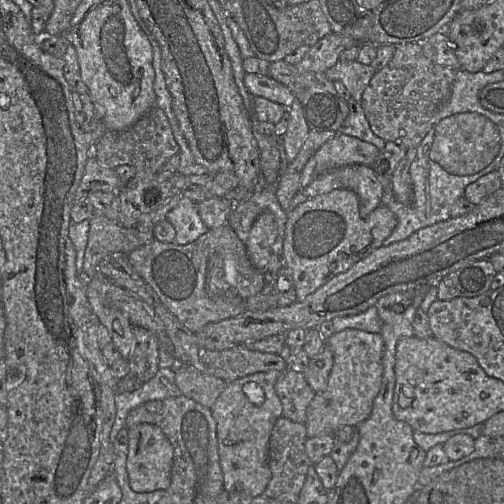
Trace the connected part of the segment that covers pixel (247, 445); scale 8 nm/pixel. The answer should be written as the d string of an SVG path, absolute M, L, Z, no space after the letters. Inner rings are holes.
M281 371L257 372L227 382L225 389L210 408L216 422L219 462L223 475L223 488L226 491L241 490L251 496L263 494L269 480L269 468L266 462L266 445L269 430L278 417L281 417L281 403L275 393L274 385Z

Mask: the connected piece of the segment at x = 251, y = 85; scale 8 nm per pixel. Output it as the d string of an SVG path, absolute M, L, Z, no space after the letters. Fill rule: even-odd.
M246 73L243 83L250 94L277 102L286 109L289 109L296 99L294 94L286 86L269 75Z

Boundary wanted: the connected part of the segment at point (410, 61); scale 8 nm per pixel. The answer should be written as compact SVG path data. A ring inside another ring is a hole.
M401 43L395 45L394 52L386 65L379 71L373 71L359 102L371 131L385 142L392 141L404 149L420 145L431 126L431 119L438 109L448 100L456 70L437 64L427 58L421 43Z

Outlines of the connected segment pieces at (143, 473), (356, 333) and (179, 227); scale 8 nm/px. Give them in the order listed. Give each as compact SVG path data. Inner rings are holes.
M141 423L127 428L128 451L126 471L129 484L137 493L148 493L155 490L165 491L171 480L173 448L162 430L149 423Z
M347 328L333 333L325 344L332 352L333 367L327 387L315 393L306 409L303 425L307 437L333 435L344 426L357 427L369 417L382 381L384 341L380 333Z
M183 198L166 214L165 219L175 230L173 243L188 244L209 230L200 218L196 204L188 198Z

